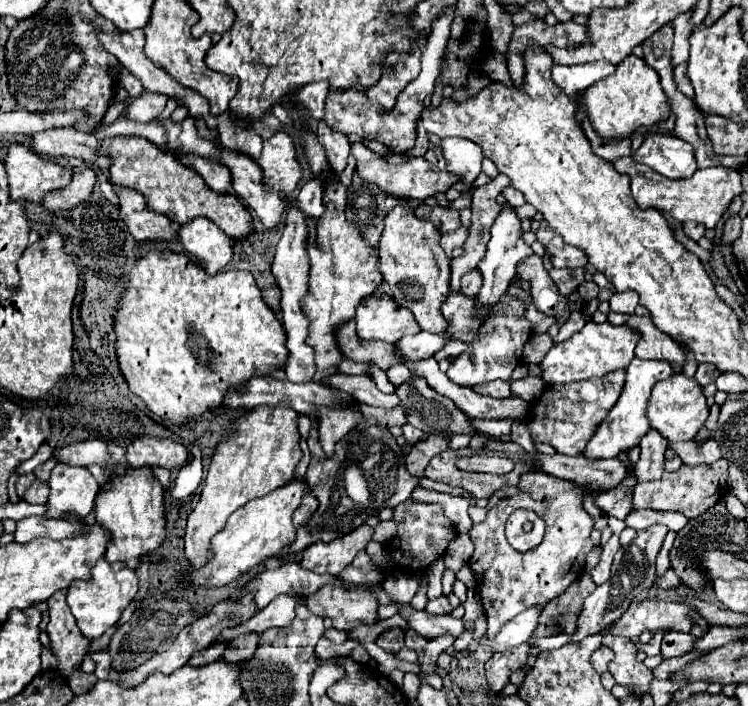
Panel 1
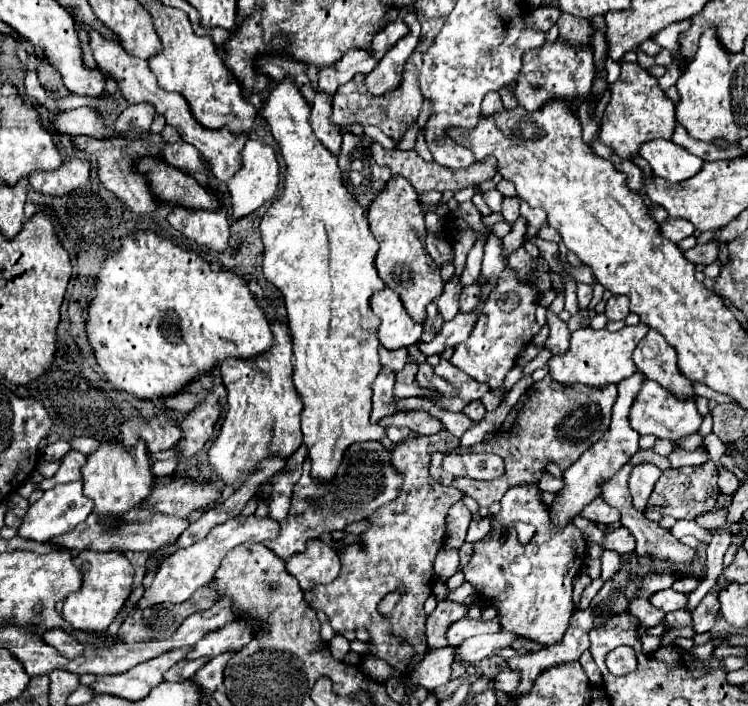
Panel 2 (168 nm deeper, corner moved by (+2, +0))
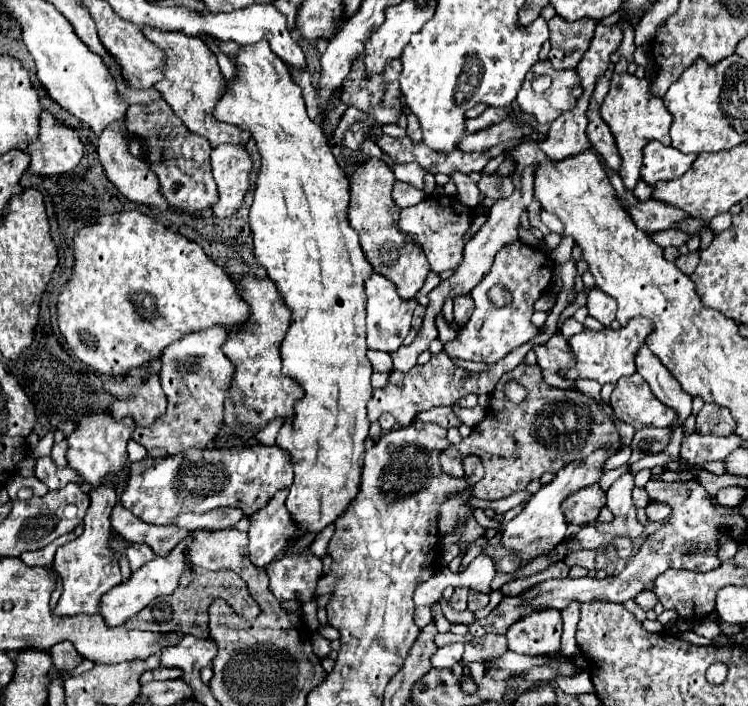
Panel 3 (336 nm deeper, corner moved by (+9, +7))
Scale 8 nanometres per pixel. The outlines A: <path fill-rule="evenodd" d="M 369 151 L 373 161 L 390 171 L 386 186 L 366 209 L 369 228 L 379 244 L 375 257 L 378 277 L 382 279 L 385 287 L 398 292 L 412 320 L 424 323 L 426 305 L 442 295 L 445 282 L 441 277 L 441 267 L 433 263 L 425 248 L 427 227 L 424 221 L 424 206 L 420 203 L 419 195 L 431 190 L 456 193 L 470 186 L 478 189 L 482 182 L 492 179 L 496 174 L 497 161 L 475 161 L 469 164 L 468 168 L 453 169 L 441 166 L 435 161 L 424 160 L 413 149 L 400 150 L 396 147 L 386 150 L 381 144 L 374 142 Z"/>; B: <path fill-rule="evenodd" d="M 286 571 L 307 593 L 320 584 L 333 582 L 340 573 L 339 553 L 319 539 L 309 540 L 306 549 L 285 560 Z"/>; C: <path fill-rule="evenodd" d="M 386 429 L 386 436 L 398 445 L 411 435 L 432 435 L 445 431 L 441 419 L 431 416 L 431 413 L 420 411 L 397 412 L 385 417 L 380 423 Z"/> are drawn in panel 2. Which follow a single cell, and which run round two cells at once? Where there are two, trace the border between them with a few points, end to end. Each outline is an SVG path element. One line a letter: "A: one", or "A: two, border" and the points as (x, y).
A: two, border (390, 175), (399, 174), (406, 178), (413, 189), (419, 194)
B: one
C: two, border (385, 427), (390, 424), (396, 424), (407, 427), (412, 433)

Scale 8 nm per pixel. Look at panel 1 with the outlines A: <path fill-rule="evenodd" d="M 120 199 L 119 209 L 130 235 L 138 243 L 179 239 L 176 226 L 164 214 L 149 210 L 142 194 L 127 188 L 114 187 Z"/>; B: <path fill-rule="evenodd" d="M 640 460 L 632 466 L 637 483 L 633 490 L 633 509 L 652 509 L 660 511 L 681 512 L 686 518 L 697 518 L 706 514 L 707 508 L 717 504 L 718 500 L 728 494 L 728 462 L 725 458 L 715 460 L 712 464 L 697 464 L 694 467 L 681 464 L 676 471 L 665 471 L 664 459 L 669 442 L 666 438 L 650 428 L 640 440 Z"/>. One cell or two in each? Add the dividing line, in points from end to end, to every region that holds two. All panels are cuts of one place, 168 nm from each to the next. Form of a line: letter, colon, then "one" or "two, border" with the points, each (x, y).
A: one
B: two, border (664, 470), (657, 479), (637, 483)

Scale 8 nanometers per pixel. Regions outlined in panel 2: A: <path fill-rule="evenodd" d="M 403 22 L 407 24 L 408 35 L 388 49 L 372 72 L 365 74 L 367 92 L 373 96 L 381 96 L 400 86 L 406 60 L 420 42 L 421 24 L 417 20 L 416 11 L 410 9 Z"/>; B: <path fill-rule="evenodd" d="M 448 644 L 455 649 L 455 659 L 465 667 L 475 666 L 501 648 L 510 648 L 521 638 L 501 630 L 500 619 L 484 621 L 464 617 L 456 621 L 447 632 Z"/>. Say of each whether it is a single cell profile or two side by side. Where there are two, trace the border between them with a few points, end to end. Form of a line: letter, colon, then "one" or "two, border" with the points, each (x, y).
A: one
B: two, border (501, 630), (467, 637), (454, 648)

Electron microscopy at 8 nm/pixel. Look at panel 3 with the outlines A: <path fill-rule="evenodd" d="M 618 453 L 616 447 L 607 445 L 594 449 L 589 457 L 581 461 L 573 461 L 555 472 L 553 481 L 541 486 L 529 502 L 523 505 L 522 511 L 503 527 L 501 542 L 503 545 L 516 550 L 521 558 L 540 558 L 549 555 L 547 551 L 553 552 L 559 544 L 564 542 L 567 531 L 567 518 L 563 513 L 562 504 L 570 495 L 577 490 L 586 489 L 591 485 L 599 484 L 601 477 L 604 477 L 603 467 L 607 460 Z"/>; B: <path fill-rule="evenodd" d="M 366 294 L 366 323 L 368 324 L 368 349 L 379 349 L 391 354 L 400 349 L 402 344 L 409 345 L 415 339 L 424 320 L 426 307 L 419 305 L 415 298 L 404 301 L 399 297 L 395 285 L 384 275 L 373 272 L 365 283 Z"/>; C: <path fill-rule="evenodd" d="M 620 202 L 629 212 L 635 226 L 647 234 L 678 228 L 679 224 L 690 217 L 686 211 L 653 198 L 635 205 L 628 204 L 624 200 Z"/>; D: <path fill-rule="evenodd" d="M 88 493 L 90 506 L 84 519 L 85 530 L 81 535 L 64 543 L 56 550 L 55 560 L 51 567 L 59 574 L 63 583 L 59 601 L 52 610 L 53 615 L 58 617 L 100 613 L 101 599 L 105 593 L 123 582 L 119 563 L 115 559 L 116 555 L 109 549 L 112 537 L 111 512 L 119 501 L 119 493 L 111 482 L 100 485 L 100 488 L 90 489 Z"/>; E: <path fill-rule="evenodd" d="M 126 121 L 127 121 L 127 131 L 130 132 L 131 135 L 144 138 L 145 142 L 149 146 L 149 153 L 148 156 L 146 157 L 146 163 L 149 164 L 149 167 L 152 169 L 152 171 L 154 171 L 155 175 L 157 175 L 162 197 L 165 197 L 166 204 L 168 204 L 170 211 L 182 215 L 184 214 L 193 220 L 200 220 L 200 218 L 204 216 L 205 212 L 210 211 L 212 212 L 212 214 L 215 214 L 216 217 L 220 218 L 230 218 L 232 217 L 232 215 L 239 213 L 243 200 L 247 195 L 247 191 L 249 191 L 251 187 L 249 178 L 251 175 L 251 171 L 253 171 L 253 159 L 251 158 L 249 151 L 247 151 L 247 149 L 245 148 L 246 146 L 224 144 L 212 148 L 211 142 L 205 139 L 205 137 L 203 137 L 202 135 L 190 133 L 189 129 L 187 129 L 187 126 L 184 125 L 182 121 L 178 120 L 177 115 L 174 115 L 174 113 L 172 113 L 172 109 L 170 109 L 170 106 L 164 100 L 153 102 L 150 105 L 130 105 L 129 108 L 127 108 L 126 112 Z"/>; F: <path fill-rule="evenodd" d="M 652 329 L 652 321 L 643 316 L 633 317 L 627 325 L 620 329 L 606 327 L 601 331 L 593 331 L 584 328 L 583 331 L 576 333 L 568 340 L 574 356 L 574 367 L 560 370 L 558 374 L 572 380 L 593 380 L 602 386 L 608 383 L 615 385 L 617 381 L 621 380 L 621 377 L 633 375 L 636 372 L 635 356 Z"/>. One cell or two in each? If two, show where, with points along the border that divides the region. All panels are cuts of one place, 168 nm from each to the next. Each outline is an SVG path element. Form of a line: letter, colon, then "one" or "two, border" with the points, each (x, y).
A: one
B: two, border (418, 304), (413, 310), (411, 326), (402, 340), (403, 343)
C: one
D: one
E: two, border (212, 148), (209, 156), (210, 167), (218, 191), (218, 199), (211, 207), (211, 210)
F: one

